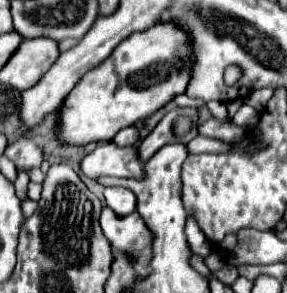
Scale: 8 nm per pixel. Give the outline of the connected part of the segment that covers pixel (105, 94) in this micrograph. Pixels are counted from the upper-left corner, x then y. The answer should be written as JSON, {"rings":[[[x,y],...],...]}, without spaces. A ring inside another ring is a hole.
{"rings":[[[154,25],[144,33],[134,33],[124,39],[108,59],[100,65],[90,69],[74,89],[64,97],[58,109],[58,123],[56,123],[56,139],[62,145],[88,145],[92,141],[110,141],[116,131],[122,127],[134,125],[138,119],[148,117],[150,113],[158,111],[166,105],[172,97],[184,93],[184,87],[190,79],[190,59],[188,59],[188,35],[180,31],[176,25]]]}

